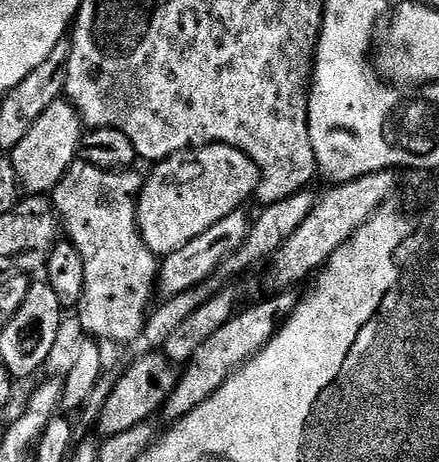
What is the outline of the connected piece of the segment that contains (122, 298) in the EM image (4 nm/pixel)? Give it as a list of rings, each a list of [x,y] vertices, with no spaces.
[[[76,161],[49,195],[66,238],[75,246],[77,253],[81,253],[85,261],[85,293],[77,308],[79,323],[87,330],[86,334],[90,338],[102,341],[104,344],[134,344],[152,310],[151,298],[157,295],[161,259],[151,252],[149,245],[145,245],[139,232],[135,208],[139,190],[143,187],[144,176],[138,175],[137,172],[135,169],[106,171]]]

